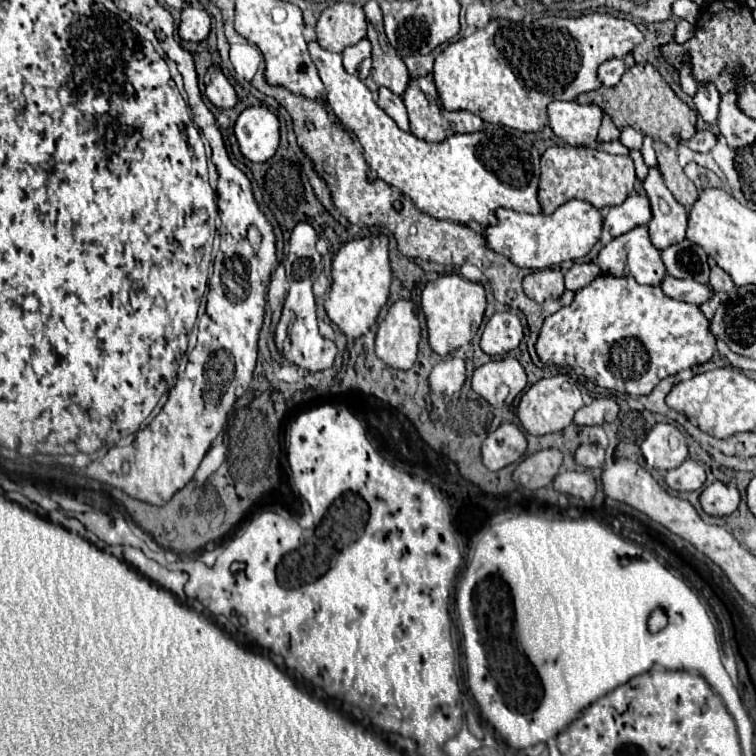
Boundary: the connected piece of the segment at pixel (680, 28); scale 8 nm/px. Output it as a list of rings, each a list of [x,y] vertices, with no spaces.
[[[677,21],[677,31],[675,31],[675,41],[677,43],[689,41],[691,33],[693,33],[693,25],[689,25],[687,21]]]

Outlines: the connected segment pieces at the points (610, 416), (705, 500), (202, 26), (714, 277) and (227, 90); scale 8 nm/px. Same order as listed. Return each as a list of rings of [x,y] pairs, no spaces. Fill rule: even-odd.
[[[597,397],[593,399],[591,405],[585,405],[575,413],[575,423],[577,425],[603,425],[603,423],[615,421],[617,413],[619,413],[619,405],[613,399]]]
[[[711,483],[701,493],[701,507],[709,515],[731,515],[739,507],[739,491],[735,483]]]
[[[185,7],[181,13],[181,23],[179,23],[179,35],[183,41],[203,41],[209,35],[211,27],[211,17],[207,15],[205,9],[201,7]]]
[[[713,267],[711,269],[711,281],[709,281],[709,285],[715,291],[731,291],[735,287],[735,283],[731,281],[731,277],[721,267]]]
[[[211,65],[205,73],[205,95],[219,109],[231,109],[237,103],[237,93],[219,65]]]

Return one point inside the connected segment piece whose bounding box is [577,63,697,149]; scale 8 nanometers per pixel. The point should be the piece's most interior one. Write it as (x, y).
(643, 100)

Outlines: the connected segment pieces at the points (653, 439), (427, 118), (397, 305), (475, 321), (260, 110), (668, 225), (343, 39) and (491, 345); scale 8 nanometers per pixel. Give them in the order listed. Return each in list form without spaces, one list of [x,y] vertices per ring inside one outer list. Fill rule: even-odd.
[[[657,423],[641,443],[643,457],[649,467],[669,471],[687,459],[685,435],[669,423]]]
[[[431,77],[411,79],[411,83],[403,95],[403,101],[409,111],[411,133],[423,141],[429,141],[429,143],[445,141],[447,137],[451,137],[451,133],[475,133],[483,127],[483,119],[469,111],[453,111],[453,113],[445,111],[439,101],[439,95],[437,95],[437,89],[435,89],[435,83]]]
[[[399,299],[389,307],[387,317],[379,323],[375,353],[395,369],[409,369],[417,359],[421,327],[415,303]]]
[[[441,275],[439,279],[429,281],[425,285],[421,295],[421,305],[427,319],[429,345],[435,353],[445,357],[451,351],[459,349],[461,345],[467,345],[475,337],[483,321],[487,303],[485,303],[485,289],[481,283],[463,279],[461,275]]]
[[[263,105],[247,107],[235,121],[235,137],[243,157],[253,163],[263,163],[279,147],[279,119]]]
[[[649,167],[643,181],[647,197],[651,201],[653,219],[649,221],[649,235],[657,249],[667,249],[685,239],[687,231],[687,209],[675,201],[671,191],[665,187],[657,167]]]
[[[333,3],[319,15],[315,31],[321,47],[341,53],[367,37],[367,17],[357,3]]]
[[[495,313],[485,325],[481,349],[487,355],[505,355],[513,351],[523,339],[523,325],[515,313]]]

